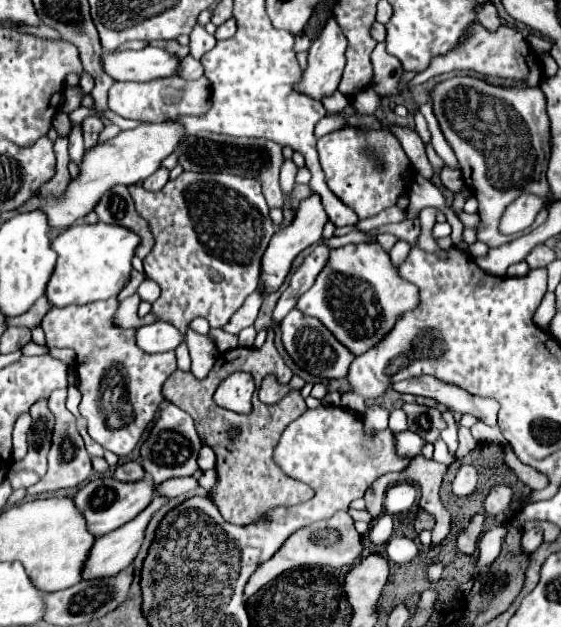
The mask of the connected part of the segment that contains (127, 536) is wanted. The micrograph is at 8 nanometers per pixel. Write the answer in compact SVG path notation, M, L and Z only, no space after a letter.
M155 497L149 507L145 511L141 511L133 521L129 521L127 525L119 527L117 531L111 531L109 535L103 535L99 539L95 539L87 559L85 559L85 565L83 565L83 579L103 579L103 577L113 577L117 573L121 573L125 567L131 565L131 561L135 559L135 555L139 553L139 547L143 543L143 535L145 535L145 527L147 527L147 521L151 519L151 515L161 507L165 505L165 497Z

